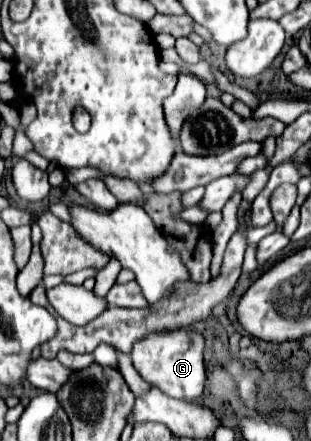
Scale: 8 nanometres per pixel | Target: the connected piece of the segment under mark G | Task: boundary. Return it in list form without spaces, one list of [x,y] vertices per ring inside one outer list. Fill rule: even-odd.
[[[178,329],[172,333],[156,333],[138,341],[132,349],[132,363],[140,377],[150,385],[156,385],[164,395],[196,403],[204,391],[204,337],[200,331]]]

